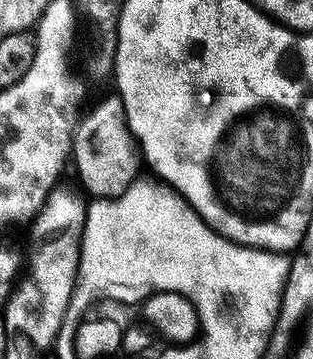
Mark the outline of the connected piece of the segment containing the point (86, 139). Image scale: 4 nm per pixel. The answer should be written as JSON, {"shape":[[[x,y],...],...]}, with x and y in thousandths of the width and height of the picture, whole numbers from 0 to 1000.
{"shape":[[[355,267],[332,284],[310,287],[291,309],[284,306],[249,331],[240,382],[227,390],[233,462],[240,451],[252,507],[291,538],[294,554],[371,552],[447,493],[450,429],[406,351],[393,281],[374,267]]]}

